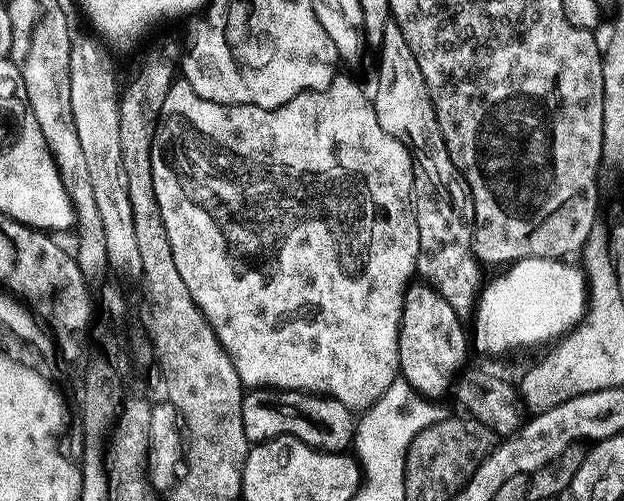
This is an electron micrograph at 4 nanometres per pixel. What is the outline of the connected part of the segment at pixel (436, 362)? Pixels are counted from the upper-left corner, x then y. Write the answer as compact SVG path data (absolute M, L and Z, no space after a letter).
M414 283L407 288L398 328L398 367L405 381L423 397L441 398L441 393L451 388L455 375L463 368L462 360L466 357L466 345L468 349L468 333L467 330L466 333L462 330L462 321L458 317L461 317L459 310L448 307L448 303L432 286Z

